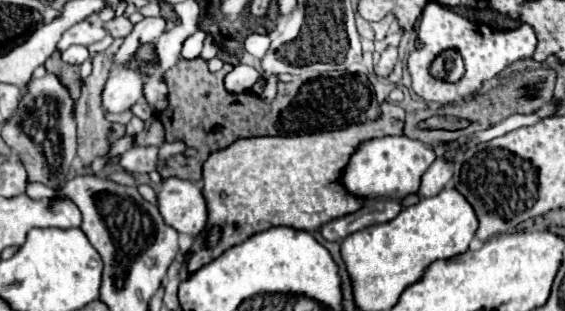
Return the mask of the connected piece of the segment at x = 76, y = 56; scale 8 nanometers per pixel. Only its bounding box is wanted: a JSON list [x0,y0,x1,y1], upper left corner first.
[62,46,90,66]

